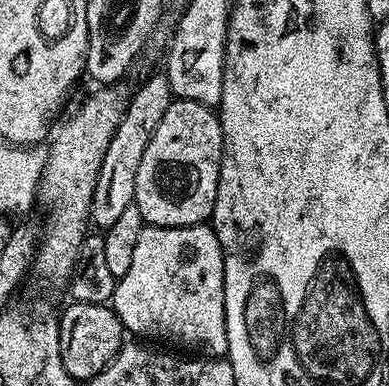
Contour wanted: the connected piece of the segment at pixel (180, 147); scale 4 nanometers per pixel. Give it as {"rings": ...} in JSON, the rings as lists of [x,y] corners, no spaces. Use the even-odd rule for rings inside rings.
{"rings":[[[175,98],[168,105],[144,157],[140,169],[136,169],[136,193],[134,206],[140,209],[143,224],[151,227],[197,227],[213,216],[218,178],[222,168],[222,126],[211,108],[200,105],[200,101]]]}

